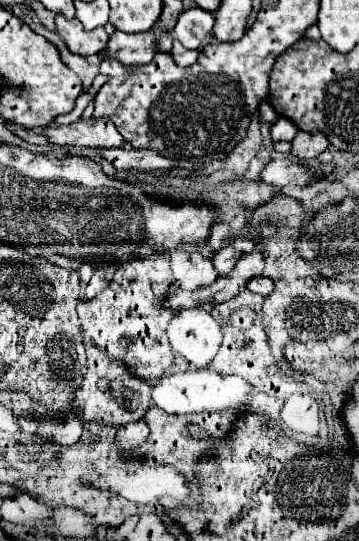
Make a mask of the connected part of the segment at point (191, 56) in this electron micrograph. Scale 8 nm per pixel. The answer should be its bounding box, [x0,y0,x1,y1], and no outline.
[171,41,199,67]

